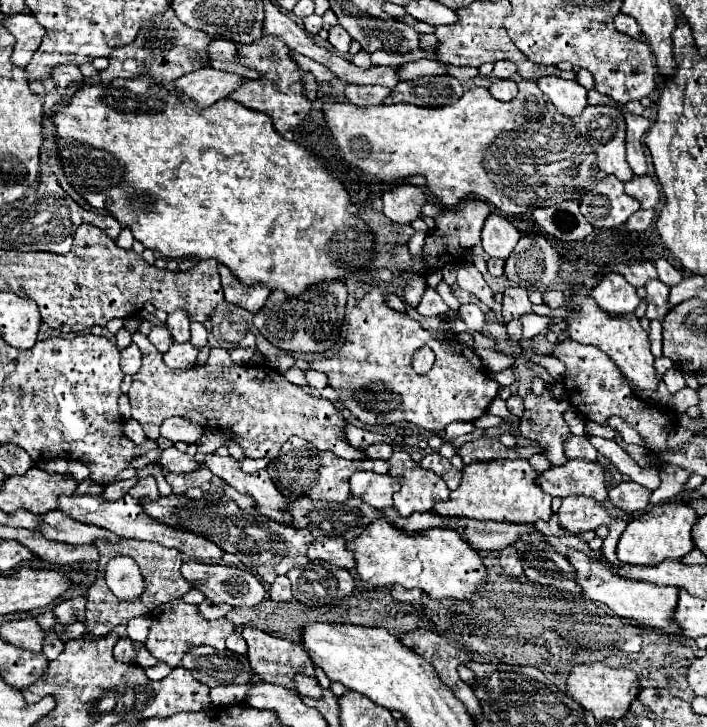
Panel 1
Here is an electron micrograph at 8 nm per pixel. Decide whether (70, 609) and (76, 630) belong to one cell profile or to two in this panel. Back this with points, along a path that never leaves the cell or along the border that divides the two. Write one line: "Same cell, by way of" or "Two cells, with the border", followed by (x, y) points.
Two cells, with the border (66, 627), (75, 623), (76, 621), (83, 622)

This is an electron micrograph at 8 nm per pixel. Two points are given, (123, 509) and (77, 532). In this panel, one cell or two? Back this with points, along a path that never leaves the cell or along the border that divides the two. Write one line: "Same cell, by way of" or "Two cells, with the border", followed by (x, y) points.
Two cells, with the border (58, 510), (81, 523), (103, 528), (121, 539)

